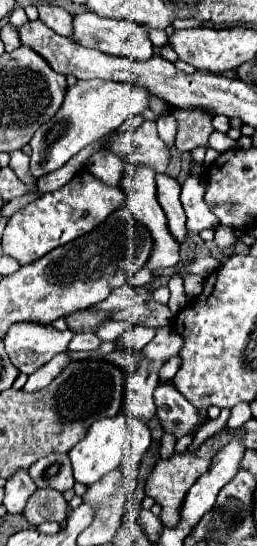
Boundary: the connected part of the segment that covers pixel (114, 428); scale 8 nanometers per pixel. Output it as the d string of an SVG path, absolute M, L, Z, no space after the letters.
M119 412L113 418L95 420L87 428L85 438L79 444L75 444L75 448L71 448L71 452L69 452L75 480L89 486L89 484L97 482L101 476L105 476L107 472L111 472L113 468L117 468L121 464L127 440L129 440L129 424L127 424L127 416L123 412Z

